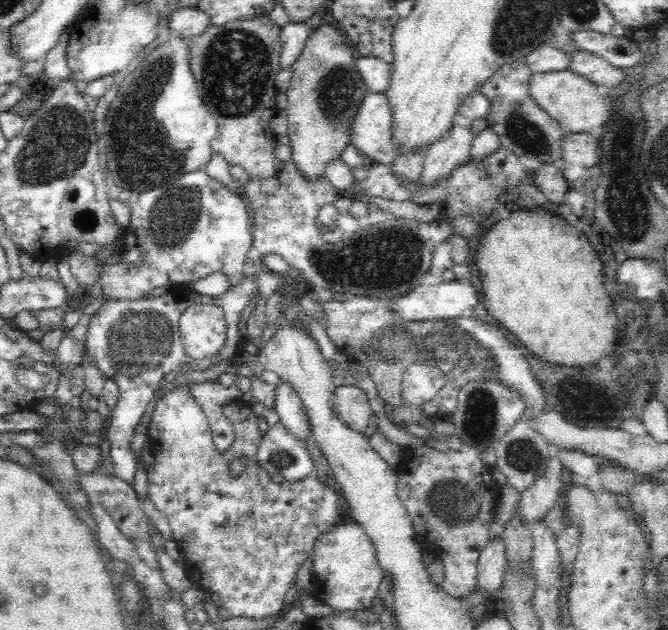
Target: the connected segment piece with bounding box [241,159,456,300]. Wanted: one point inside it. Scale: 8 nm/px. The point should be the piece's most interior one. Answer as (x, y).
(387, 259)

